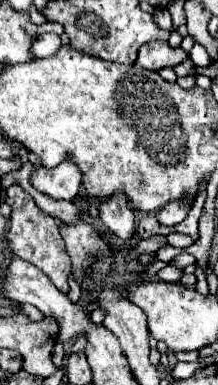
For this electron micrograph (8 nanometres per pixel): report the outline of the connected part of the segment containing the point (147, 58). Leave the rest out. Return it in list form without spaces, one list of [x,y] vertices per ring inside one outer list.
[[[151,40],[139,48],[137,64],[147,70],[161,70],[165,66],[173,68],[187,58],[183,48],[171,48],[165,40]]]

